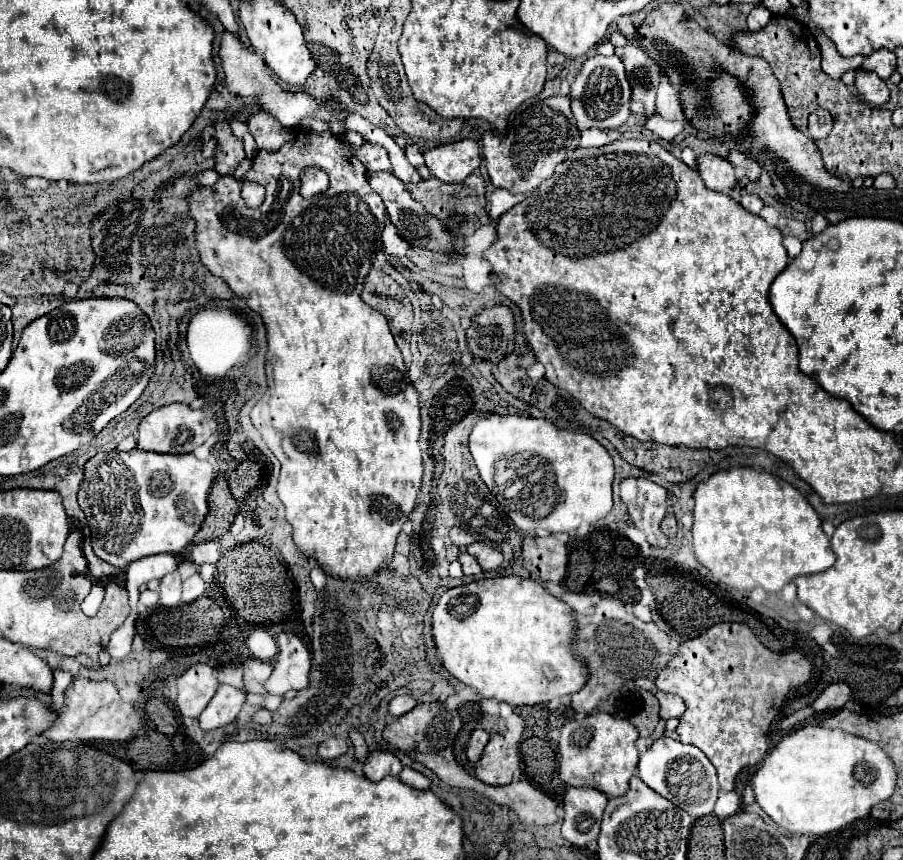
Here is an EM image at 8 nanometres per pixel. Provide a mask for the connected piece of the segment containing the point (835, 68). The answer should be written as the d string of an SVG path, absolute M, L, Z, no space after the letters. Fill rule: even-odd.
M814 31L814 37L816 37L820 51L822 51L822 69L832 79L840 79L842 73L846 73L850 69L858 69L860 63L864 61L864 55L854 55L852 59L844 59L836 51L836 45L830 39L826 39L826 35L818 35L818 31Z

